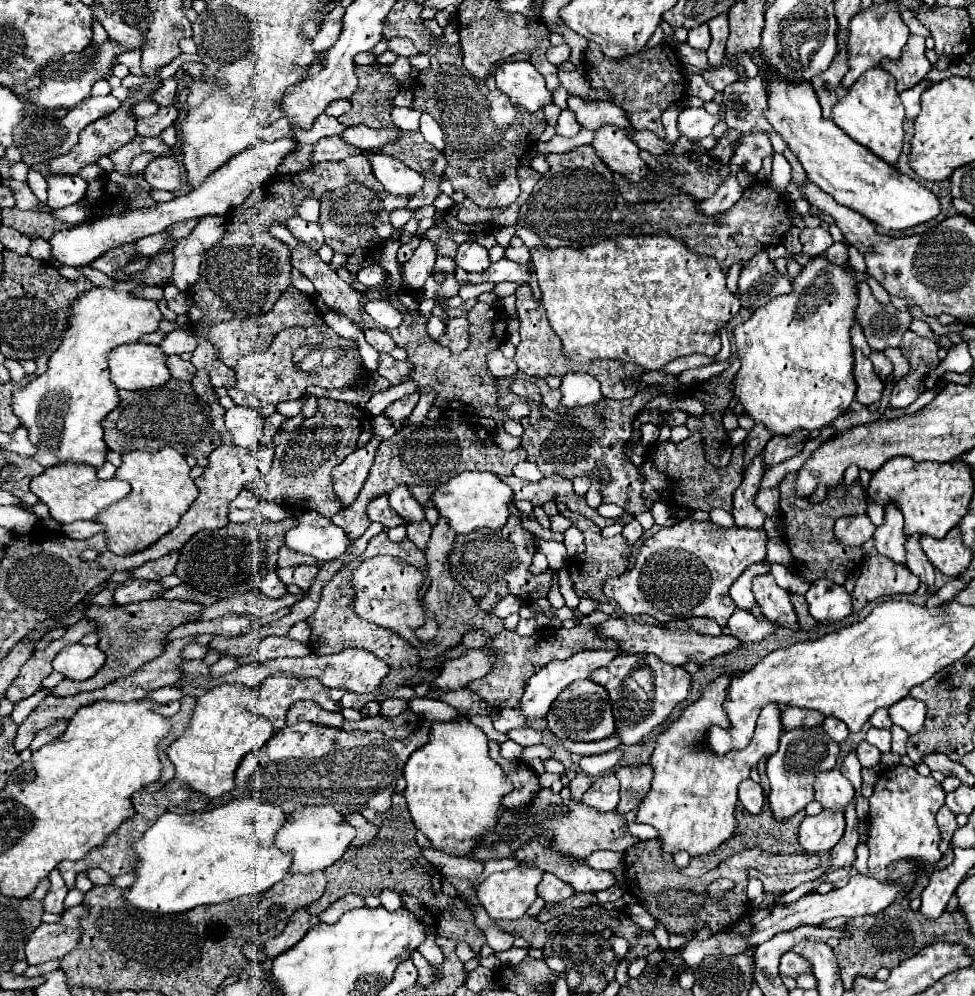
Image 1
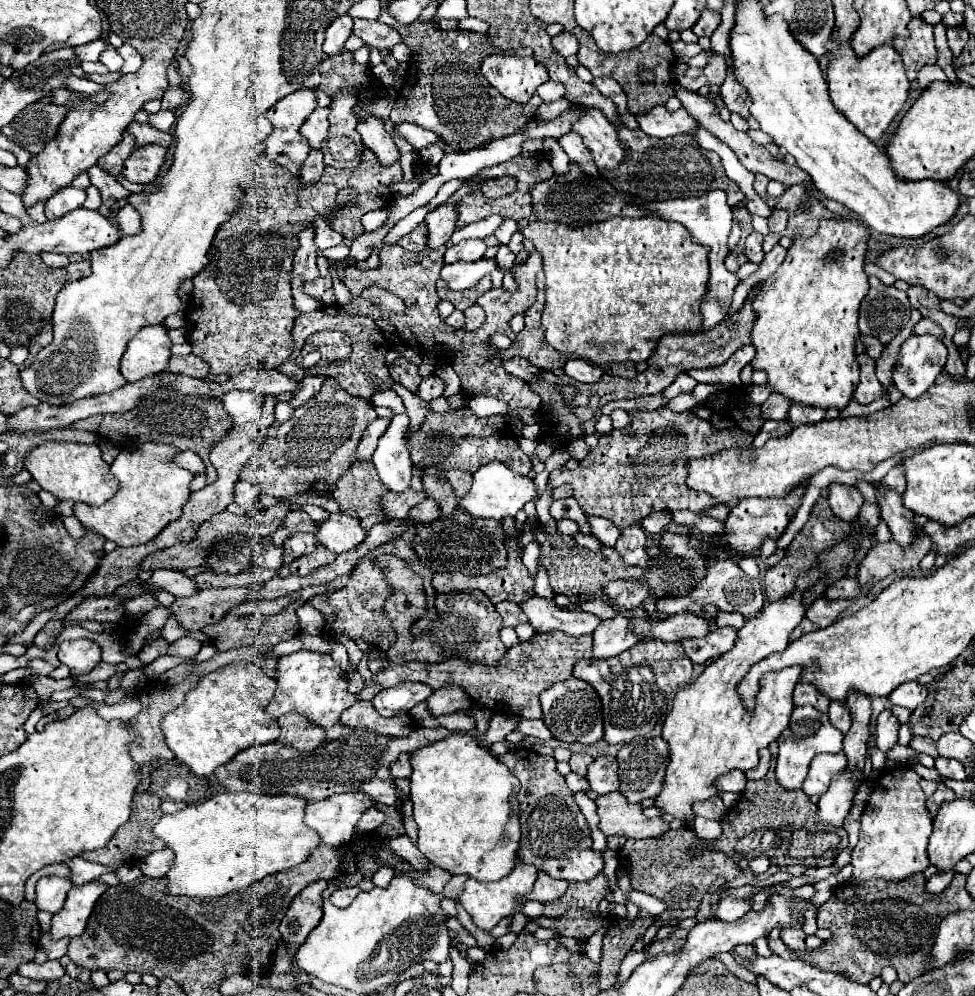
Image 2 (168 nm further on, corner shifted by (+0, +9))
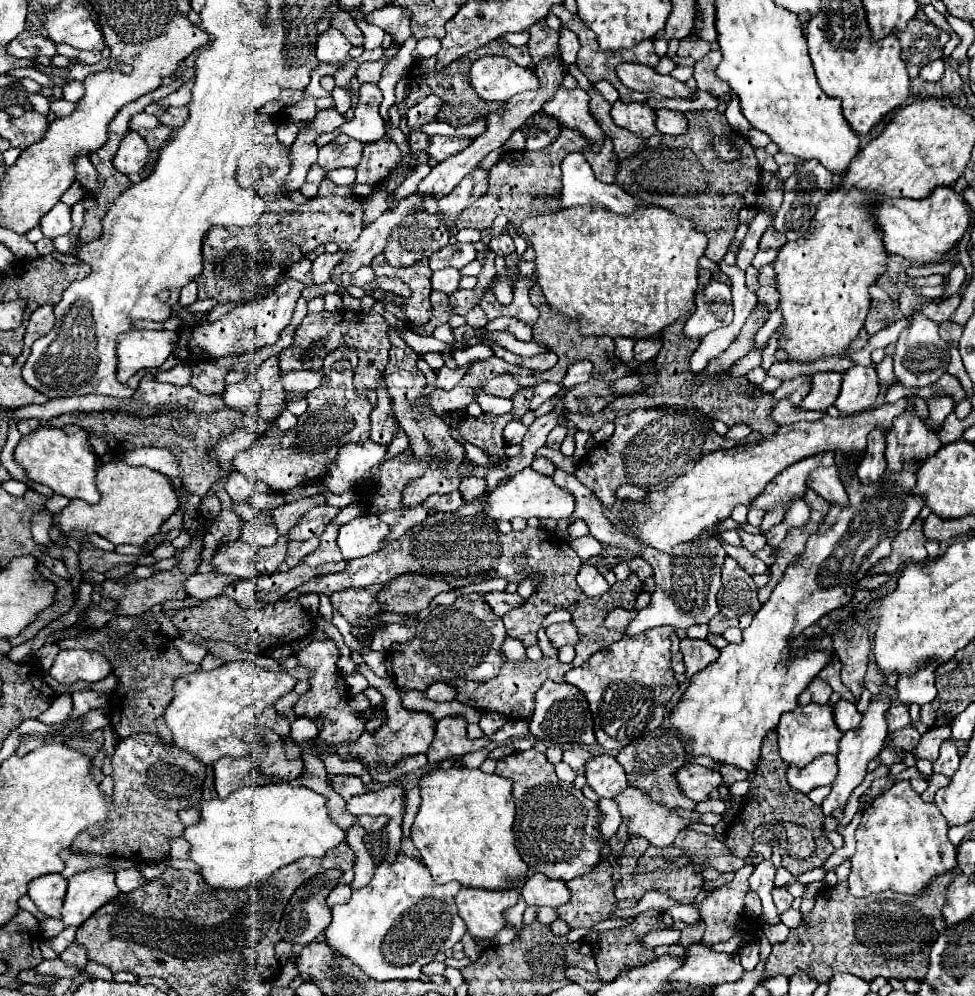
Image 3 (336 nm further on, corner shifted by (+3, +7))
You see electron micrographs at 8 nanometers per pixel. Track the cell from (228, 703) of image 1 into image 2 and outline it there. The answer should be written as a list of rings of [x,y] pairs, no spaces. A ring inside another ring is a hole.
[[[233,663],[203,675],[185,695],[185,703],[161,721],[169,749],[181,763],[189,765],[195,775],[207,777],[239,751],[253,747],[255,743],[275,741],[279,725],[265,711],[269,699],[273,699],[273,691],[275,681],[255,663]]]

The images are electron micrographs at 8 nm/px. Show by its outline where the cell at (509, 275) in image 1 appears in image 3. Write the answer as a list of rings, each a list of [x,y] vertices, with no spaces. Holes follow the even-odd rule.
[[[446,267],[446,269],[434,271],[434,273],[432,273],[432,289],[450,295],[450,293],[454,293],[454,291],[458,289],[460,277],[462,277],[460,271],[454,269],[454,267]]]

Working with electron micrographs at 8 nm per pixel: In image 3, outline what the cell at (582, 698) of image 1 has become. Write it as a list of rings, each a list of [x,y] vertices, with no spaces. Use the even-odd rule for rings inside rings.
[[[546,681],[536,693],[534,715],[532,715],[532,721],[530,721],[530,733],[536,739],[548,741],[552,745],[570,745],[570,743],[592,745],[596,741],[592,713],[588,709],[586,697],[580,693],[580,689],[570,685],[570,683]]]

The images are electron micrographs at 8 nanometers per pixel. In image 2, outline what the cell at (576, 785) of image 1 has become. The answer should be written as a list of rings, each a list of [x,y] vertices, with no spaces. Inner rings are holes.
[[[573,753],[573,757],[569,759],[569,765],[571,765],[571,769],[573,769],[575,773],[585,775],[585,773],[587,773],[587,765],[589,765],[591,761],[593,761],[593,757],[587,755],[587,753]]]

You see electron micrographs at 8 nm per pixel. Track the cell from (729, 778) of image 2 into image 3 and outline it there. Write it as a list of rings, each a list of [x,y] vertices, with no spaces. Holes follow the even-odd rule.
[[[688,765],[688,767],[678,769],[676,781],[680,789],[684,789],[686,797],[694,801],[706,801],[710,793],[724,783],[718,767],[708,769],[702,765]]]

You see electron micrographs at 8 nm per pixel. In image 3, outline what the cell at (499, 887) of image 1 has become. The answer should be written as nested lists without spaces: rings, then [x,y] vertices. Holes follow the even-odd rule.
[[[516,881],[510,889],[502,891],[460,887],[454,901],[468,931],[478,939],[494,939],[504,927],[502,911],[516,905],[522,885],[524,881]]]

